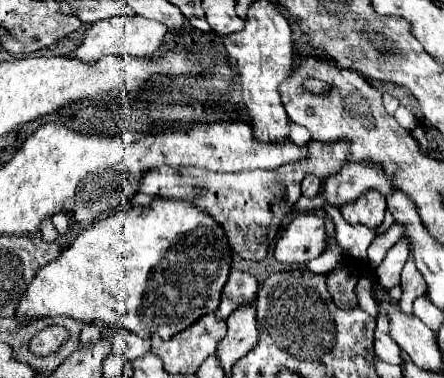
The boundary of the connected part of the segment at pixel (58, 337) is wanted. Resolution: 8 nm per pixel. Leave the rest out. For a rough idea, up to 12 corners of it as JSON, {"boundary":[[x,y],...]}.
{"boundary":[[49,325],[31,337],[29,351],[47,357],[69,339],[65,327]]}

